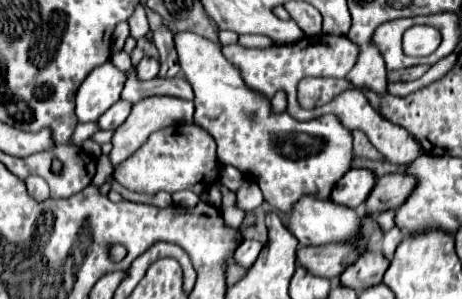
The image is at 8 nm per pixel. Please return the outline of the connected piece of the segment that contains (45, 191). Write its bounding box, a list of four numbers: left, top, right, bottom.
[25,175,49,201]

